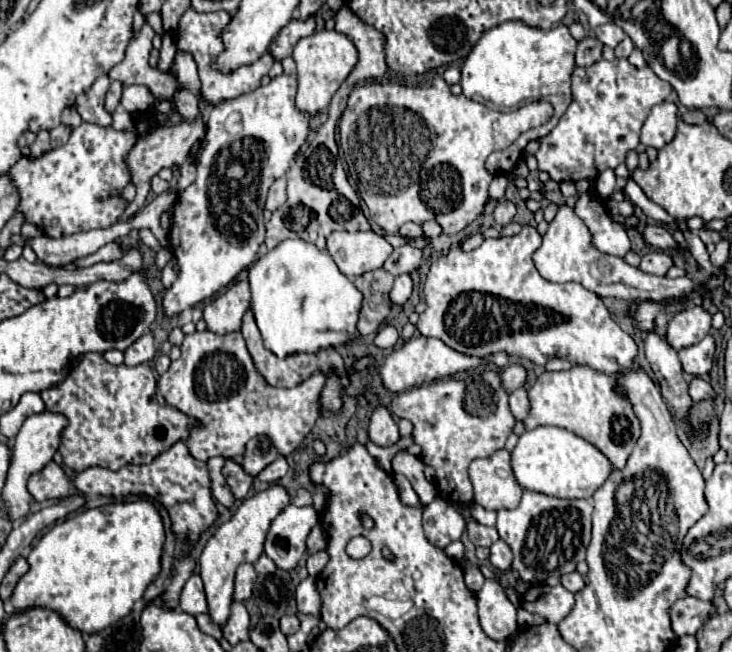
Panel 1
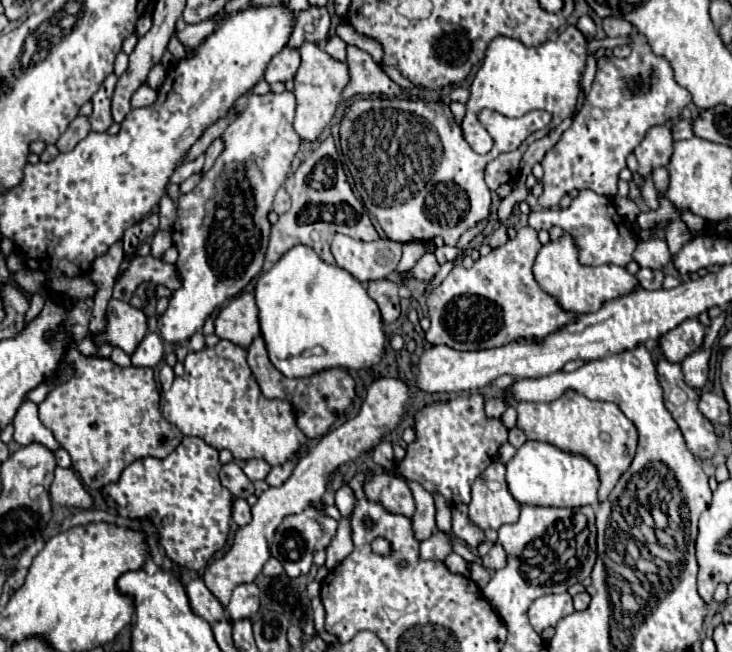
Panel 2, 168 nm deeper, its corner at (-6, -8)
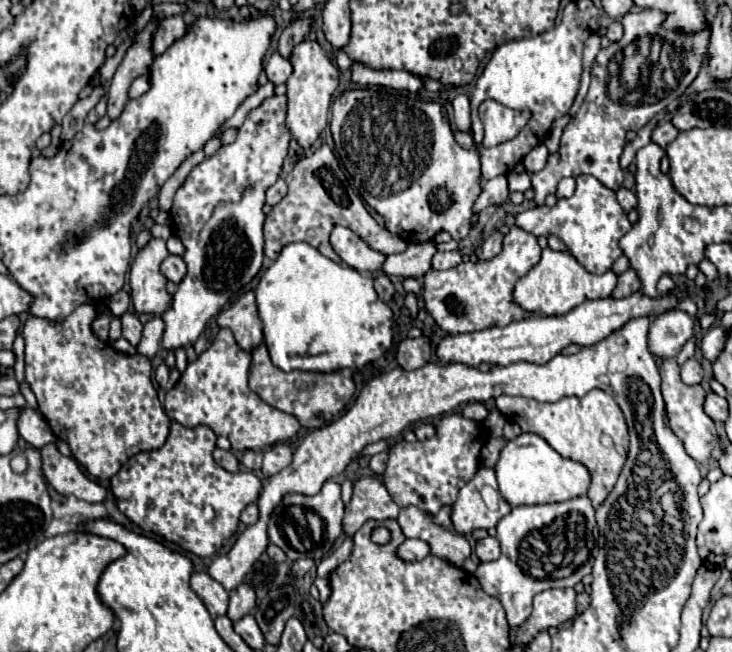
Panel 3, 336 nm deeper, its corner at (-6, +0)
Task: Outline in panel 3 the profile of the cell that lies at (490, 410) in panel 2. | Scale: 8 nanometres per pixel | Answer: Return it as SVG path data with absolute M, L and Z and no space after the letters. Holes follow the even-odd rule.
M472 402L472 404L466 404L462 410L460 410L462 416L468 416L470 420L476 420L476 422L482 422L486 416L488 416L488 410L480 404L480 402Z

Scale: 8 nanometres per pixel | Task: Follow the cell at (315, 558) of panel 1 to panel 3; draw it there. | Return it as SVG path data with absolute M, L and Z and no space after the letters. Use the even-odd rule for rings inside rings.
M370 476L370 478L360 478L354 484L354 494L350 504L346 506L346 516L344 516L344 532L348 536L354 536L356 530L366 522L366 520L386 520L386 518L398 518L400 508L392 502L386 486Z

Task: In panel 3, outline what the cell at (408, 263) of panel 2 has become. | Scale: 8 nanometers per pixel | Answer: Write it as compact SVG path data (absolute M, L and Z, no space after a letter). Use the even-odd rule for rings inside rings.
M434 242L410 244L406 248L406 252L388 256L386 262L382 264L382 272L388 274L388 276L422 278L430 270L430 262L432 262L434 254L436 254L436 244Z

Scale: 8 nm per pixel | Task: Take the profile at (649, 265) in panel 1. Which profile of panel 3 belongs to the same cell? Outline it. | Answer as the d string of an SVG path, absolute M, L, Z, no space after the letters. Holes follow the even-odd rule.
M630 268L618 278L618 284L610 296L612 298L624 298L624 296L630 296L632 292L636 292L638 288L640 288L640 280L638 280L636 272Z

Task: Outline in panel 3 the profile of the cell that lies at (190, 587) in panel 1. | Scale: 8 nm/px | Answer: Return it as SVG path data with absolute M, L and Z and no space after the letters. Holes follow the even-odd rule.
M194 572L190 578L190 588L198 594L198 598L208 608L210 616L224 616L228 608L228 592L206 572Z

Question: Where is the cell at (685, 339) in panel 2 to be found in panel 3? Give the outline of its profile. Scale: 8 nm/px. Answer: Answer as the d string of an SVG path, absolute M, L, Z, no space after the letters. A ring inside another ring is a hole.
M672 308L652 318L648 332L648 348L658 358L674 358L692 336L694 320L686 312Z

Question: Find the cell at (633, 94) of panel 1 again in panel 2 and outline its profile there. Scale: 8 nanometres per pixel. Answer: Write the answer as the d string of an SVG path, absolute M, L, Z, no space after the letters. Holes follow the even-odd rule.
M634 34L632 56L616 62L606 56L598 60L598 72L582 110L542 160L544 192L538 204L542 208L558 206L560 198L570 190L594 190L602 196L614 196L618 174L626 168L628 154L634 152L646 130L678 118L690 100L690 92L674 80L670 64L650 50L644 36Z

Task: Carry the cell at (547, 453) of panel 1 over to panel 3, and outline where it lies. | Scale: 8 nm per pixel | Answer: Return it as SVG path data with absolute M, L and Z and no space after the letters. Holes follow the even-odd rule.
M520 434L518 438L508 440L500 452L494 470L496 470L500 494L510 506L564 502L576 496L584 496L590 486L588 470L580 462L562 458L538 434Z

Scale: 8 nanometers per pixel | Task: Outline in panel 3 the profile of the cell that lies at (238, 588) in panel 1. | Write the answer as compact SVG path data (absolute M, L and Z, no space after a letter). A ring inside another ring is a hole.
M240 584L238 588L234 588L230 592L230 606L228 606L226 616L232 622L236 622L242 616L246 616L254 606L256 606L256 594L254 594L254 590L248 584Z

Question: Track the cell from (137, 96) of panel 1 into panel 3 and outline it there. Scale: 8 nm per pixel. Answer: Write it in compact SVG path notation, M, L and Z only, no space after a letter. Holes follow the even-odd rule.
M138 76L138 78L132 82L128 96L130 96L130 98L138 98L138 96L142 96L144 92L148 92L148 88L150 88L148 76Z

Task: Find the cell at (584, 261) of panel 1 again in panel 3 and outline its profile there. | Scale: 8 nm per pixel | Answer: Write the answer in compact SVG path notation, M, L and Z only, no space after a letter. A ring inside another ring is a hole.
M546 248L546 250L542 250L542 260L524 278L520 278L516 282L512 298L520 308L524 308L530 314L562 316L586 300L610 296L610 292L616 286L616 280L618 278L612 270L602 276L596 276L596 274L590 274L586 268L582 268L572 254L554 252L554 250Z

